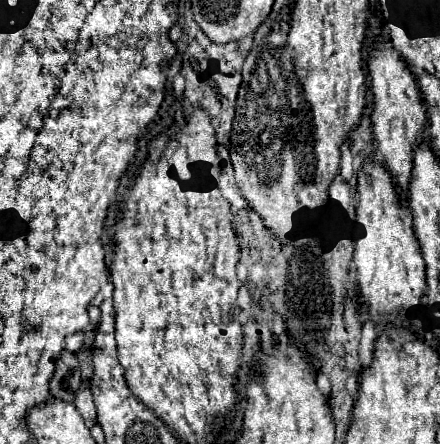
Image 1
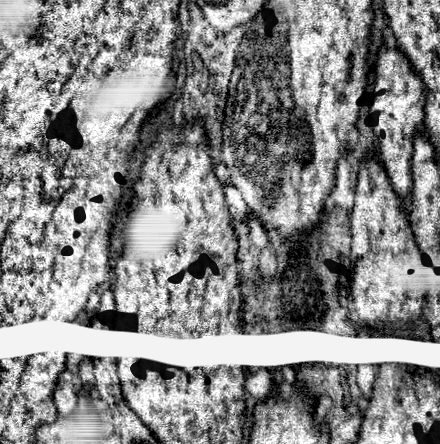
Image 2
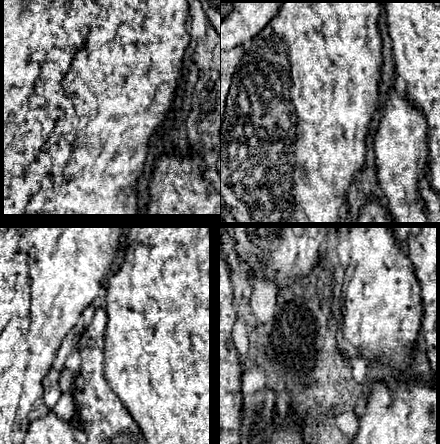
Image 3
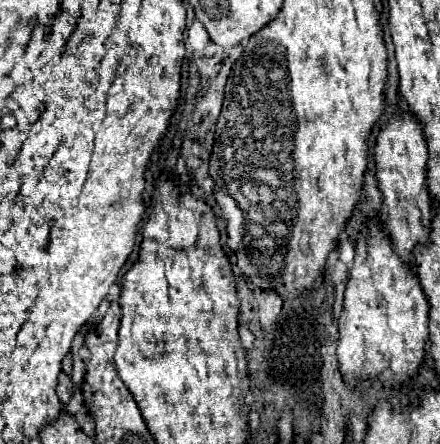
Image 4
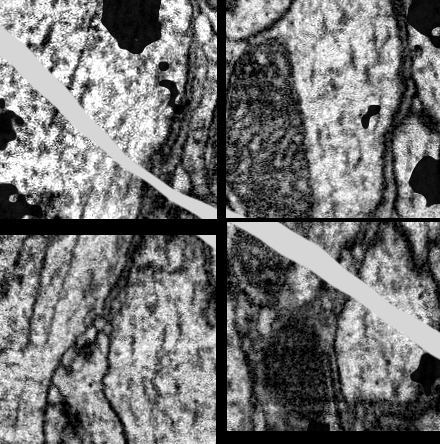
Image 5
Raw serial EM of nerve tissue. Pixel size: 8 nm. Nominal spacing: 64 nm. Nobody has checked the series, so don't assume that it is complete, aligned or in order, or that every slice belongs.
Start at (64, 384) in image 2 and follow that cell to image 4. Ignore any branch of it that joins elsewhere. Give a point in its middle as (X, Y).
(65, 391)

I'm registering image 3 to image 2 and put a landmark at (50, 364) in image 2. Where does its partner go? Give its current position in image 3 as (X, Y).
(37, 356)

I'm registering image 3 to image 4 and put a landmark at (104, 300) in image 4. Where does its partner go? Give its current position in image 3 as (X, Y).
(92, 305)

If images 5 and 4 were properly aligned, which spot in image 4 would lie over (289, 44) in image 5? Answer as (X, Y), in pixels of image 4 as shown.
(283, 50)

